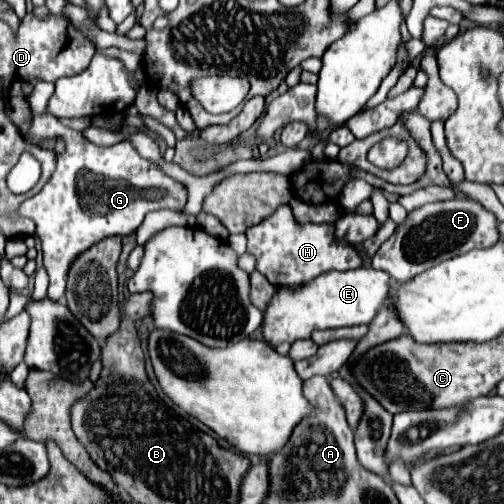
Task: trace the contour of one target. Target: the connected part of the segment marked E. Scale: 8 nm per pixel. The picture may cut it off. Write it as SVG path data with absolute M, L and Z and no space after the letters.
M357 268L347 272L331 270L315 280L303 284L299 290L279 290L271 298L263 318L263 336L271 346L281 342L293 344L295 340L309 338L313 330L325 328L347 328L359 324L371 324L379 308L387 300L391 288L391 278L387 272L375 268Z

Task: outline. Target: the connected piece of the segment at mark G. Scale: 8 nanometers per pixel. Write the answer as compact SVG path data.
M39 82L31 94L33 126L31 144L45 142L47 138L63 138L67 150L57 156L57 168L47 186L25 200L13 216L31 218L37 224L37 236L43 250L43 266L49 274L47 298L53 302L63 302L67 292L67 276L71 264L97 242L111 236L133 234L147 212L171 208L183 210L187 204L187 188L175 178L167 176L157 164L139 156L129 140L113 146L97 146L85 136L67 136L69 128L47 112L49 98L53 94L53 84Z

